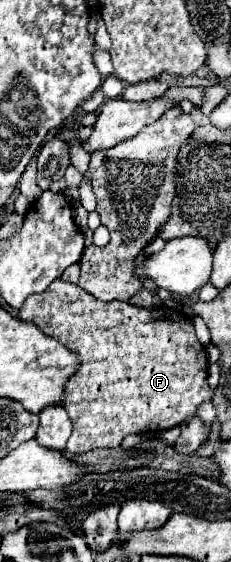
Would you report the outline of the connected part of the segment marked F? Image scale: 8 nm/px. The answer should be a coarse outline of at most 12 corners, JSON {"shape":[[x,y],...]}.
{"shape":[[53,280],[19,318],[79,356],[67,452],[117,448],[213,400],[177,310]]}

